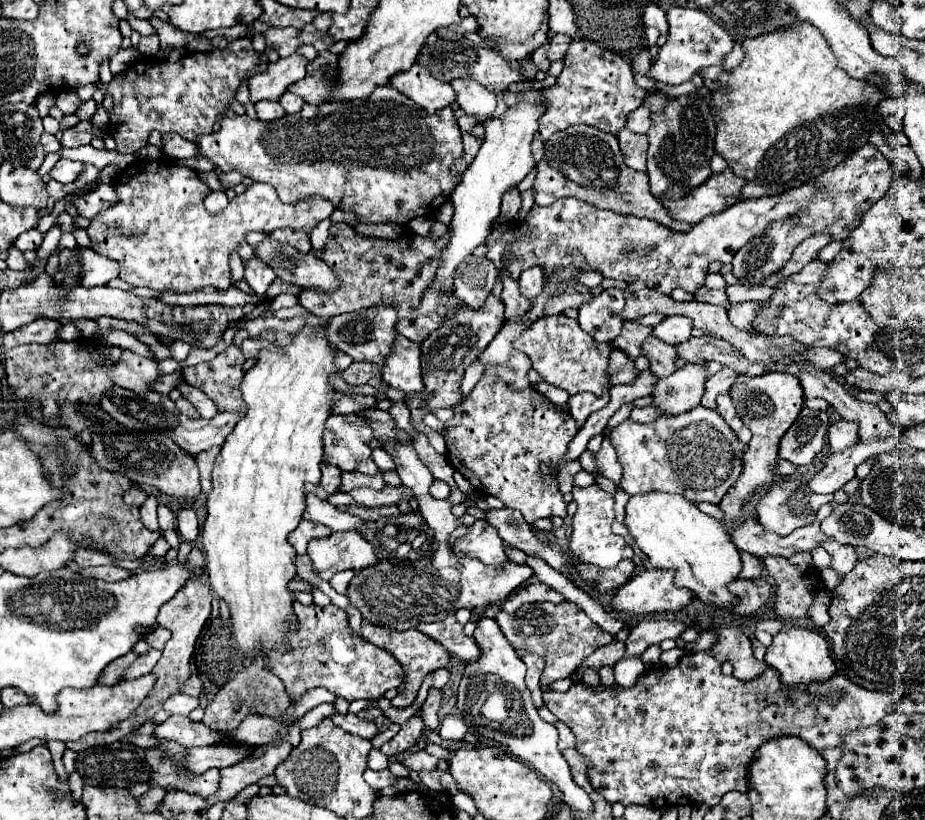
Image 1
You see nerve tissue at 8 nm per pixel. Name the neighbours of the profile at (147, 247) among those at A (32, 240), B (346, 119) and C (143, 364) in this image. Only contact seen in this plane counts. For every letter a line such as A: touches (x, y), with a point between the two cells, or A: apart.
A: apart
B: touches (297, 200)
C: apart

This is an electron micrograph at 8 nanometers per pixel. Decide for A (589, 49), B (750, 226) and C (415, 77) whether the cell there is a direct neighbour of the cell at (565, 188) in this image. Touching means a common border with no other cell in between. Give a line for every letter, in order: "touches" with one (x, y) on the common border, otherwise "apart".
A: touches (586, 124)
B: touches (616, 213)
C: apart

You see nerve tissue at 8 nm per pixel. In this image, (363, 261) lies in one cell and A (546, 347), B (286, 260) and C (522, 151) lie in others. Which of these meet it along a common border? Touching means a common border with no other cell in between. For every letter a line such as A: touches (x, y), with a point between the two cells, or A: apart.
A: apart
B: touches (331, 273)
C: touches (434, 281)

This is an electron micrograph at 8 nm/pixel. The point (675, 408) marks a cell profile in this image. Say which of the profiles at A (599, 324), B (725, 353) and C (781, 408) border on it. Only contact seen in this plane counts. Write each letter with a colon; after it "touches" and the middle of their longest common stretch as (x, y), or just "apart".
A: apart
B: touches (698, 361)
C: apart

